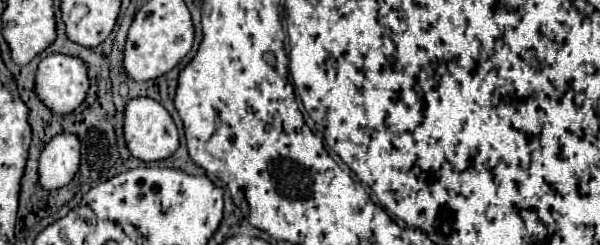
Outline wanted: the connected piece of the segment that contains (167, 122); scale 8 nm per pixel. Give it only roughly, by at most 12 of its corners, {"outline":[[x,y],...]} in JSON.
{"outline":[[150,97],[126,105],[124,137],[140,161],[178,149],[170,113]]}

